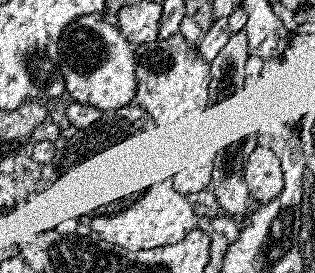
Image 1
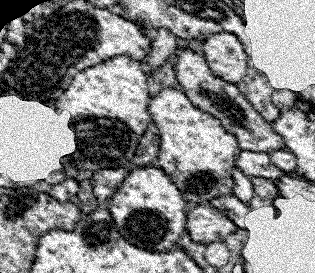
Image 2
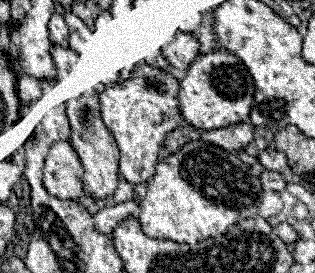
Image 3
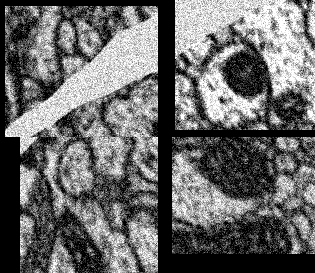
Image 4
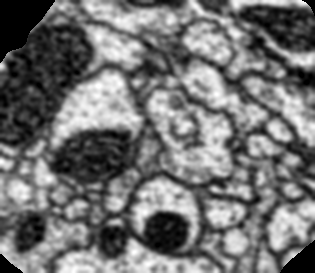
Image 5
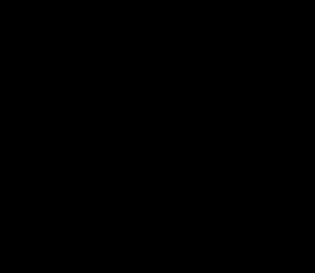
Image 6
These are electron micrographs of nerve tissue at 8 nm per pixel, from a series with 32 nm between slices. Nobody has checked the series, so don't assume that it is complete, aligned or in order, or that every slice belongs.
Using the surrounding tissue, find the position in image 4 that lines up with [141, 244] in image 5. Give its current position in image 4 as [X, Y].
[272, 83]

